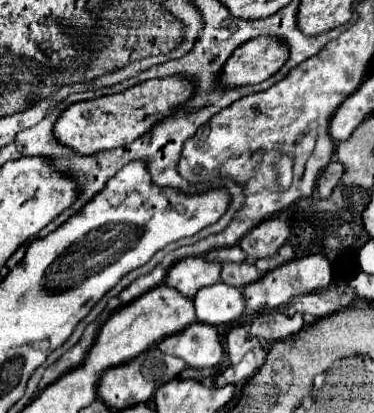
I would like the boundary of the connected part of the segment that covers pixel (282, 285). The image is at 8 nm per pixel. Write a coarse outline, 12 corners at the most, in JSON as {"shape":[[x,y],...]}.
{"shape":[[308,254],[244,288],[252,310],[328,288],[330,262]]}

